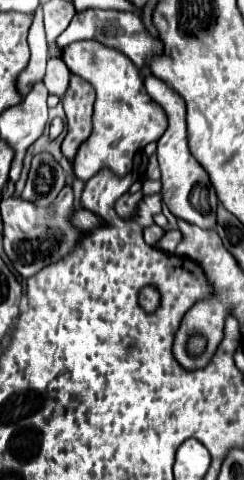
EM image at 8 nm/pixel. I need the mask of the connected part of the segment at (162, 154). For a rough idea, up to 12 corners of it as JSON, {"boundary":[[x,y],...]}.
{"boundary":[[165,81],[145,89],[169,127],[157,143],[163,201],[215,227],[217,195],[189,151],[185,101]]}

